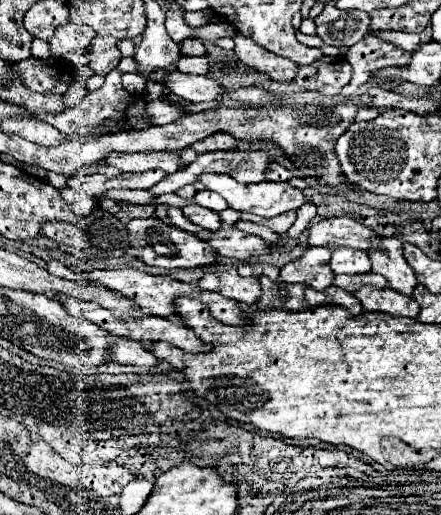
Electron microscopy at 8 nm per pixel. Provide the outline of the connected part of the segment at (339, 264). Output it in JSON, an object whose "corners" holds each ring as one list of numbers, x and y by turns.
{"corners":[[337,248,331,256,331,270,335,274,367,274,371,272,369,254,355,248]]}

